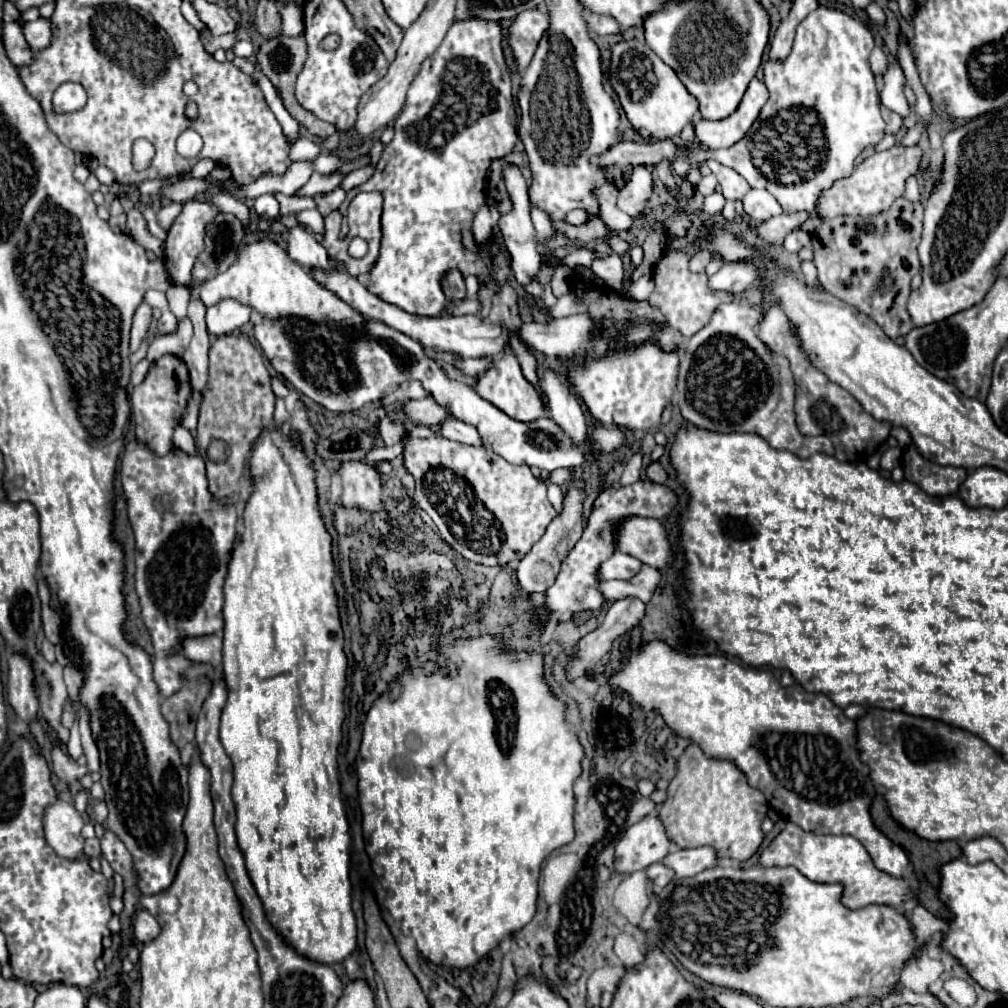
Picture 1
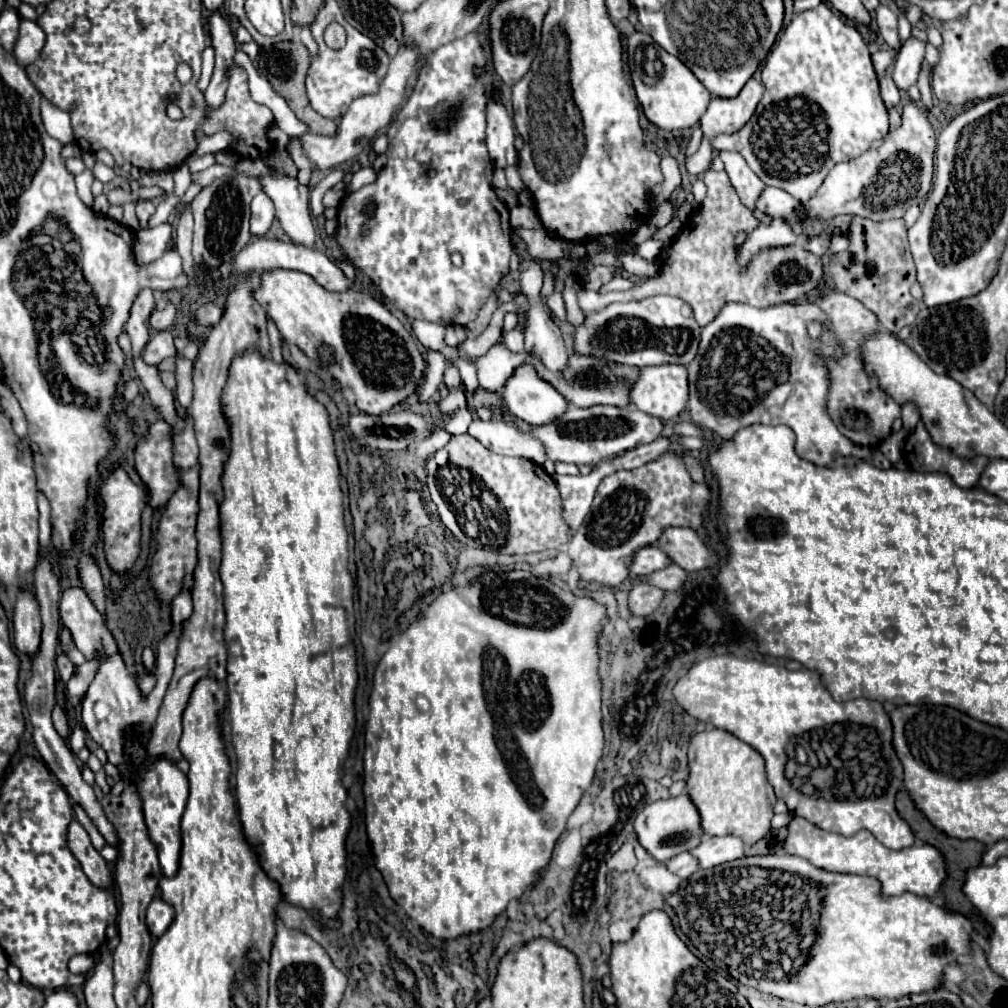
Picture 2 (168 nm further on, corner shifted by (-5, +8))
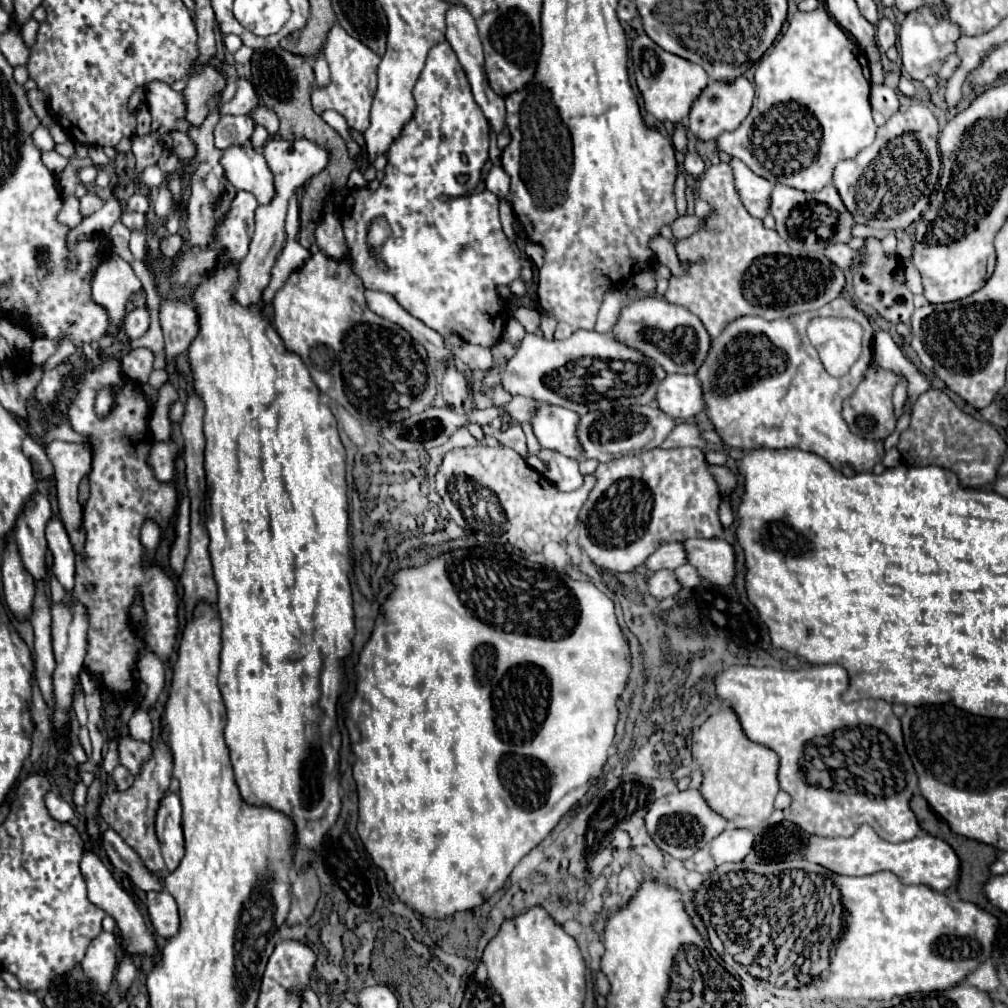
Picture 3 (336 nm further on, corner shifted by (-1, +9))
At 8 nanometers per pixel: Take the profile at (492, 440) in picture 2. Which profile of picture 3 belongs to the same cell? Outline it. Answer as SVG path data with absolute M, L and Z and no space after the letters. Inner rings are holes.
M541 450L539 458L547 462L547 470L543 475L559 490L570 492L583 485L584 477L576 460L561 456L553 450Z

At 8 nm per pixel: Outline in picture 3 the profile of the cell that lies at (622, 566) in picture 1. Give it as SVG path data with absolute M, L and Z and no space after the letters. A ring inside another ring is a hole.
M673 542L673 544L663 544L659 546L645 562L645 568L649 568L651 572L663 570L663 568L679 568L687 564L687 552L683 548L683 542Z

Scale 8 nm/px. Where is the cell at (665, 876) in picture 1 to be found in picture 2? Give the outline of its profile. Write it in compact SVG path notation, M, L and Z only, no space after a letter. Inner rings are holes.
M679 853L679 855L675 855L673 859L669 859L665 865L667 865L667 869L669 869L671 873L679 875L681 879L693 875L693 873L699 869L699 863L695 863L695 857L689 855L689 853Z

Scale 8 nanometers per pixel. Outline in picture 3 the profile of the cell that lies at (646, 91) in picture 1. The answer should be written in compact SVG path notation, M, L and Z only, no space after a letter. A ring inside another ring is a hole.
M641 34L633 40L631 58L633 58L633 66L635 66L637 86L645 100L645 108L661 122L663 120L669 120L673 124L681 122L689 114L691 102L701 94L701 90L709 82L707 72L699 64L693 64L671 52L665 52L647 34Z

